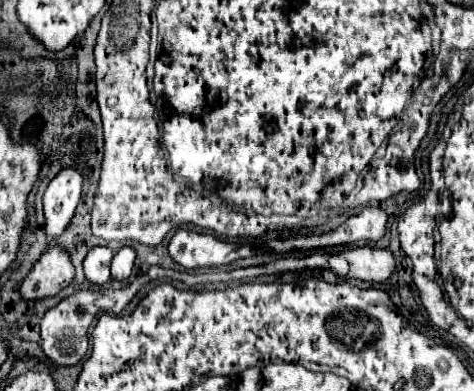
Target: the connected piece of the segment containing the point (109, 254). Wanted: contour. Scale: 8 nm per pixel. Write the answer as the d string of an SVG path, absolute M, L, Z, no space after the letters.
M95 247L91 253L87 253L83 261L87 281L93 285L105 285L109 281L111 259L113 259L113 251L109 247Z

